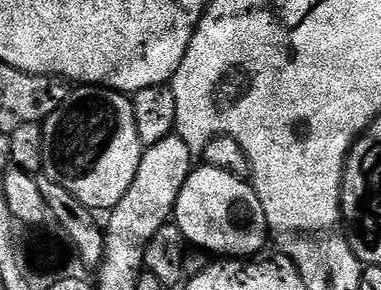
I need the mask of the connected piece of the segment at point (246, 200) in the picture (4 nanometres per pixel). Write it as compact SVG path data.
M203 163L202 168L195 167L189 178L184 182L180 194L176 198L173 223L182 231L183 238L195 249L201 249L207 254L223 252L226 258L250 258L253 252L258 252L268 244L268 229L264 206L260 206L260 198L254 192L253 183L243 177L228 174L228 170L220 170L216 166Z

